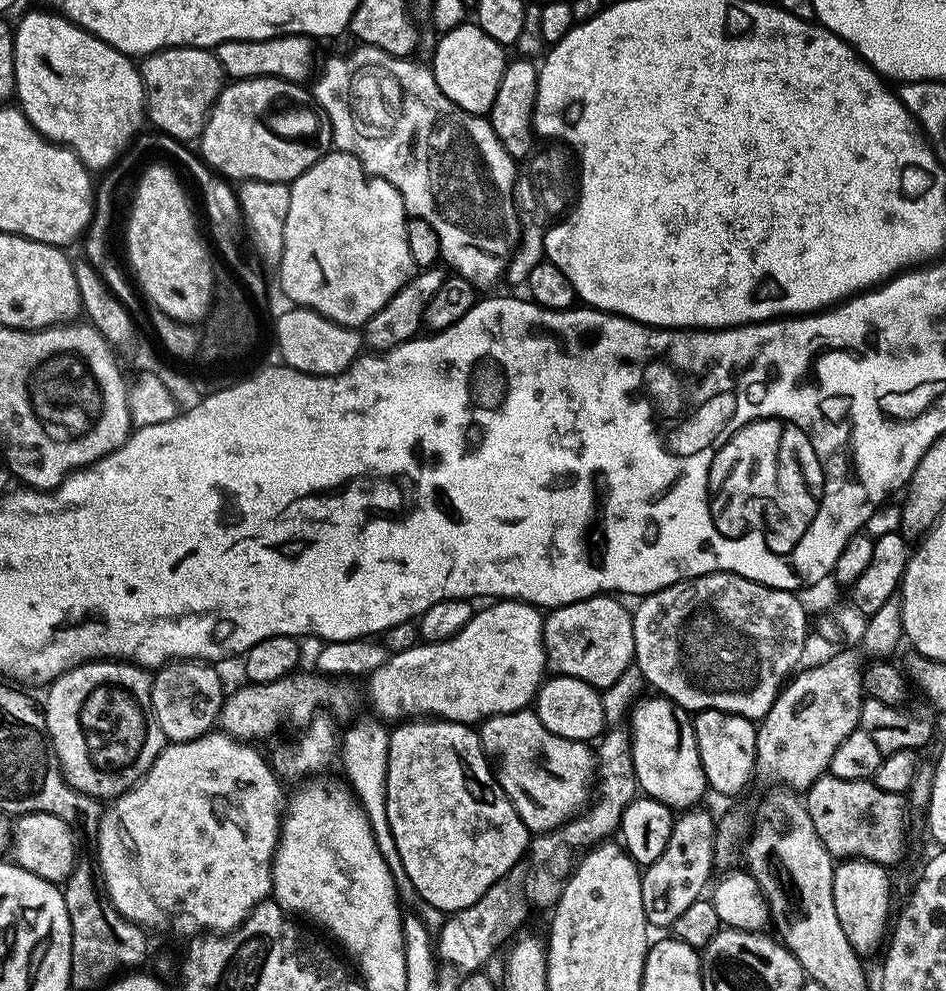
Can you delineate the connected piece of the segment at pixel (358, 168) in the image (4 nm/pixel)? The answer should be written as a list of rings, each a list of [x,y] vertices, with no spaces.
[[[339,150],[329,151],[327,156],[323,156],[314,166],[310,166],[310,170],[291,181],[290,210],[286,213],[286,246],[278,269],[281,290],[292,299],[293,305],[320,312],[326,319],[342,327],[359,329],[367,324],[370,318],[374,318],[374,314],[378,314],[378,310],[382,310],[382,306],[386,306],[386,302],[390,302],[390,298],[394,298],[394,294],[398,294],[398,290],[402,290],[402,286],[406,286],[406,282],[414,275],[416,263],[414,258],[410,258],[410,242],[406,242],[406,226],[409,219],[398,190],[394,190],[390,182],[377,176],[369,176],[367,170],[358,162],[358,158]]]

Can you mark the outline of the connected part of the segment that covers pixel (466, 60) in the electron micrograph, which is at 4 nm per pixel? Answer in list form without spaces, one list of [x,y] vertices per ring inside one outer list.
[[[475,22],[459,24],[439,37],[436,53],[432,56],[430,67],[442,94],[450,98],[462,110],[475,116],[484,116],[494,106],[494,94],[502,82],[506,63],[505,45],[494,42]]]

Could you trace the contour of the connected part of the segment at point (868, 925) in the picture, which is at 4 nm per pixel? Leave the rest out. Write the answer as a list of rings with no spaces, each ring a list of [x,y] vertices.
[[[861,858],[841,859],[839,863],[837,863],[835,867],[833,867],[832,870],[832,885],[834,886],[834,910],[838,914],[838,922],[842,922],[842,931],[846,933],[846,938],[850,942],[850,946],[854,946],[854,950],[861,954],[867,954],[867,952],[874,951],[875,948],[879,946],[883,936],[884,939],[886,936],[886,930],[884,934],[884,926],[888,922],[888,911],[890,911],[892,908],[892,884],[890,881],[888,881],[888,872],[889,869],[885,867],[885,865],[879,864],[878,862],[872,862],[870,860],[864,860]]]

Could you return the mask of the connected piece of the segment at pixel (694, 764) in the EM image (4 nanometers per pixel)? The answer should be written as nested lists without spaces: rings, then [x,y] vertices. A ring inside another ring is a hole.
[[[659,694],[637,699],[630,708],[630,739],[634,774],[639,791],[673,810],[687,810],[701,803],[709,791],[702,770],[698,742],[692,725],[693,717],[685,708]]]

